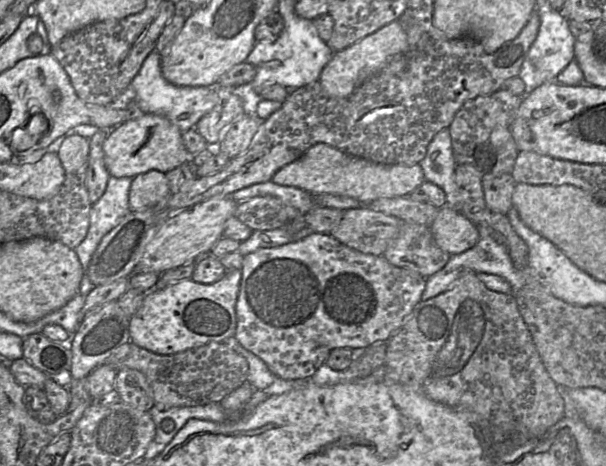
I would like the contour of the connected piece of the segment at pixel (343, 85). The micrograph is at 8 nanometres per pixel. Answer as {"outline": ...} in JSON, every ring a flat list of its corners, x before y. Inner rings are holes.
{"outline":[[398,20,381,27,352,44,334,52,332,58,323,68,318,78,322,89,332,97,350,95,362,82,378,73,394,55,407,49,407,36]]}

